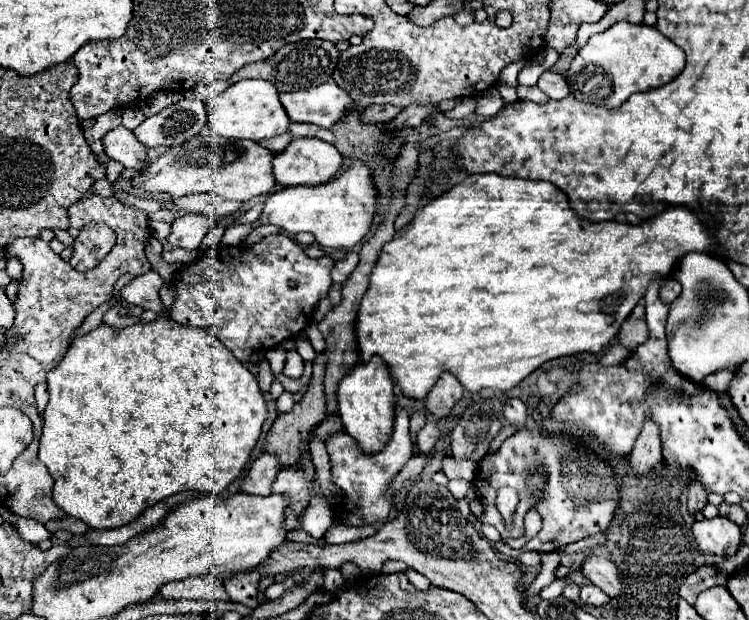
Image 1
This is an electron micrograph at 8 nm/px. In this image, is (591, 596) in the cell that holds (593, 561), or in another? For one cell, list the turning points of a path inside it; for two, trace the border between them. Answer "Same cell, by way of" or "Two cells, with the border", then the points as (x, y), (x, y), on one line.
Two cells, with the border (589, 583), (594, 584), (594, 586), (597, 586), (598, 588), (601, 588), (606, 594), (608, 594), (608, 596), (610, 596), (611, 599)

